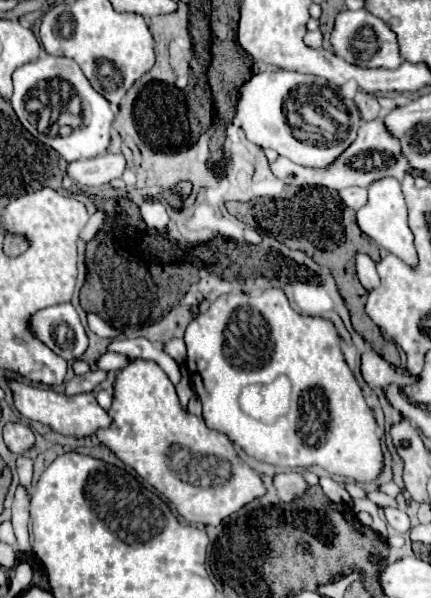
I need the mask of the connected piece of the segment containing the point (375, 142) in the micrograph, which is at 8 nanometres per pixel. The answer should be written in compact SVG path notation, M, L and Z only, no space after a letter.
M380 119L374 121L366 121L360 129L358 135L354 139L354 143L348 145L348 149L344 149L328 167L304 167L304 165L296 165L286 157L278 157L276 161L270 161L270 171L274 173L276 179L280 179L286 185L314 185L314 187L326 187L332 191L344 189L344 187L368 187L372 181L380 179L380 177L396 177L398 181L404 179L404 175L408 173L408 161L400 155L400 143L398 139L394 139L382 125Z

